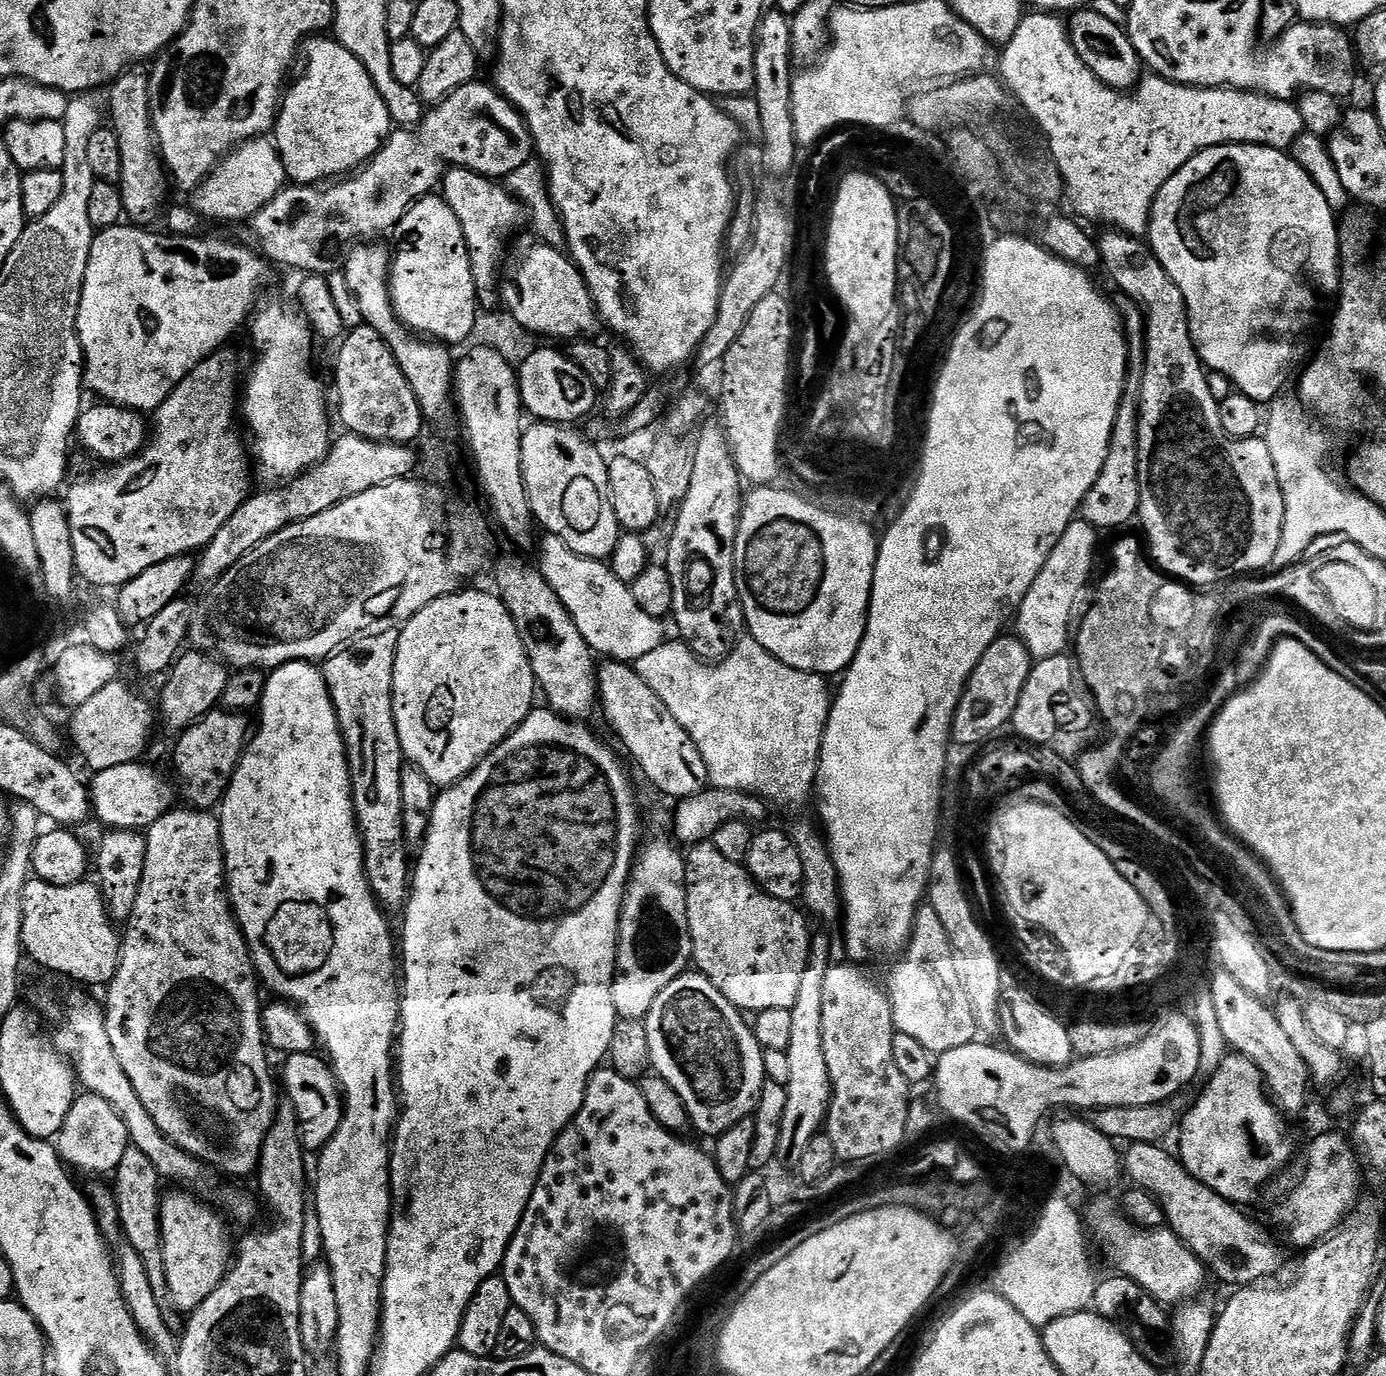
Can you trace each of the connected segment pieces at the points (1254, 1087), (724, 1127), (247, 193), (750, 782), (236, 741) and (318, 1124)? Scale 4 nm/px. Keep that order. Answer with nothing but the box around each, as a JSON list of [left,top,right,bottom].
[[1178,1054,1292,1206],[644,970,766,1138],[191,138,285,221],[634,638,832,808],[170,710,250,810],[282,1052,344,1152]]

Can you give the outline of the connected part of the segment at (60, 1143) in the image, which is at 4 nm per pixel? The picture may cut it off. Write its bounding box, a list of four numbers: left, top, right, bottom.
[55,1092,130,1177]

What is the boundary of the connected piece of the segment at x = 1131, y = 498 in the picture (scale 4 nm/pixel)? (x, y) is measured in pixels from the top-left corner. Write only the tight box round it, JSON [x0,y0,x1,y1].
[1079,294,1144,530]

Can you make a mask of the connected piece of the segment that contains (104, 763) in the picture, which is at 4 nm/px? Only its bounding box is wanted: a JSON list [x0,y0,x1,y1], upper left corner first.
[71,682,152,772]

